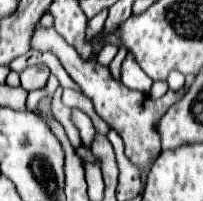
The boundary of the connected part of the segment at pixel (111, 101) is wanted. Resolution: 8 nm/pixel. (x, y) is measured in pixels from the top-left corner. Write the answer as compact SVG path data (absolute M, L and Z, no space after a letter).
M37 26L35 30L35 36L33 36L33 48L35 50L41 50L41 52L53 52L63 68L67 70L67 74L75 80L75 84L81 88L81 92L91 98L93 106L95 106L95 112L111 126L119 132L119 136L123 138L125 142L125 154L127 158L139 166L143 170L143 180L147 178L147 164L151 158L155 158L159 152L161 152L161 144L159 144L159 134L155 132L155 124L159 122L159 118L163 116L163 112L167 112L167 108L179 100L183 96L183 90L179 90L177 94L175 92L167 92L163 98L159 100L149 100L145 94L141 92L133 92L133 90L127 90L123 84L115 82L111 78L111 72L109 68L99 68L97 62L83 62L79 58L79 54L75 52L75 48L71 48L63 38L57 36L57 32L53 28L41 28Z

